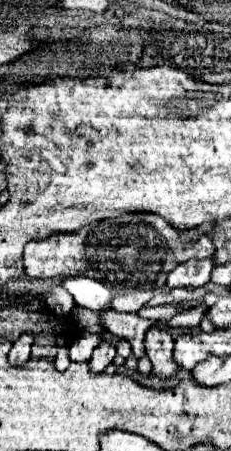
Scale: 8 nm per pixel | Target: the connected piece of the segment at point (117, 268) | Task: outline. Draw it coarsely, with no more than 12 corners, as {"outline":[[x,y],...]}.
{"outline":[[93,221],[25,245],[29,277],[85,275],[105,287],[155,289],[207,233]]}

